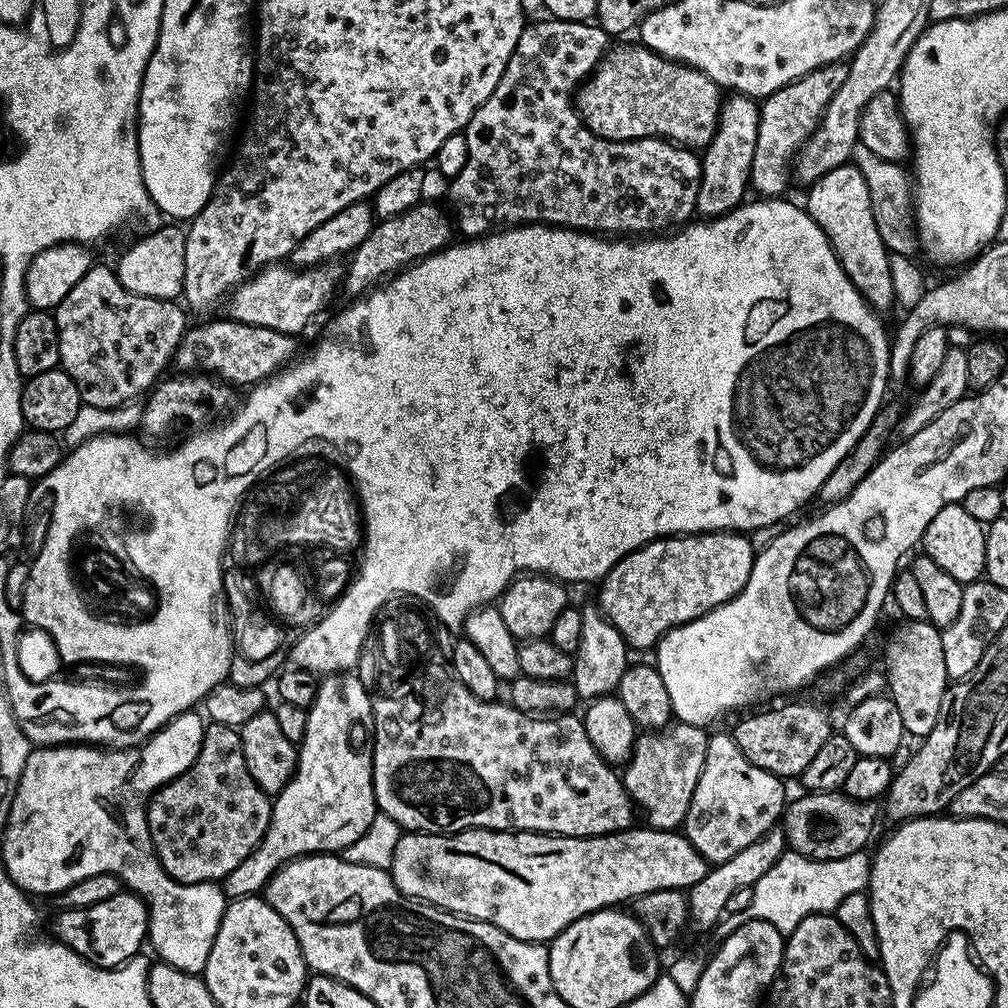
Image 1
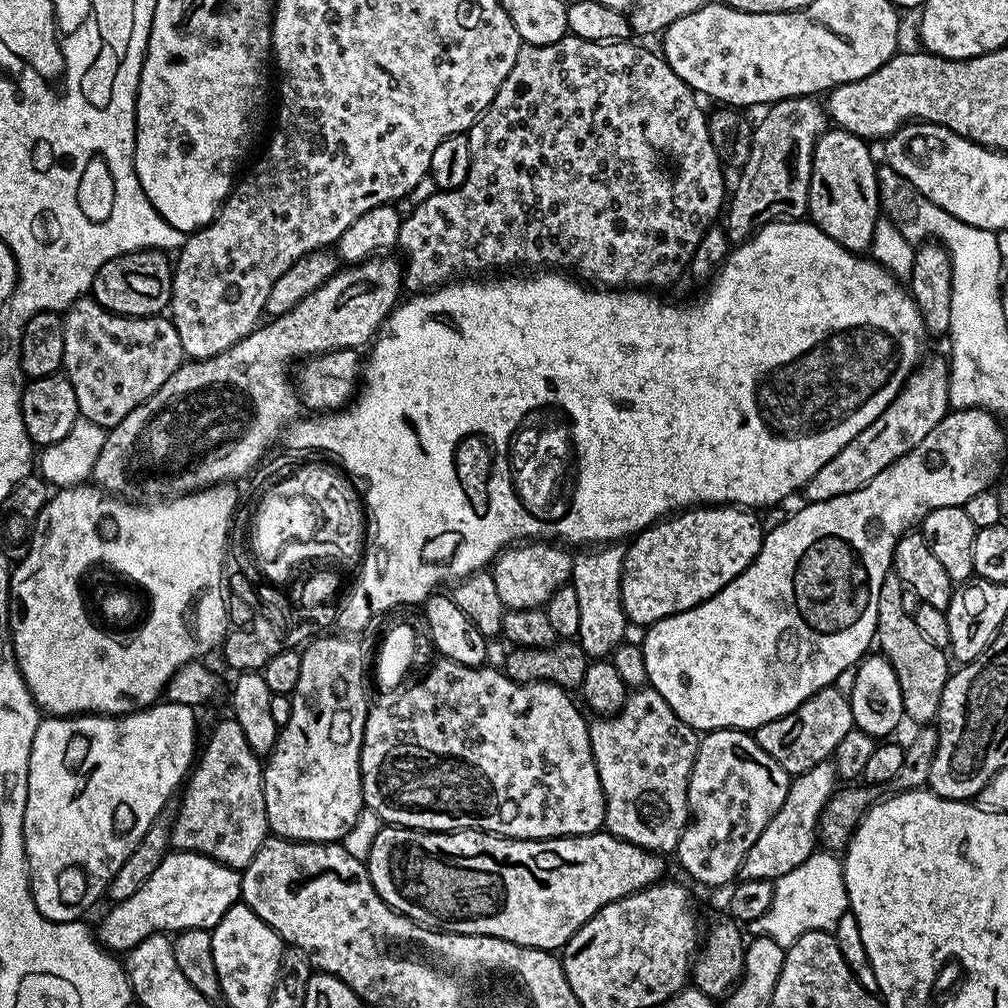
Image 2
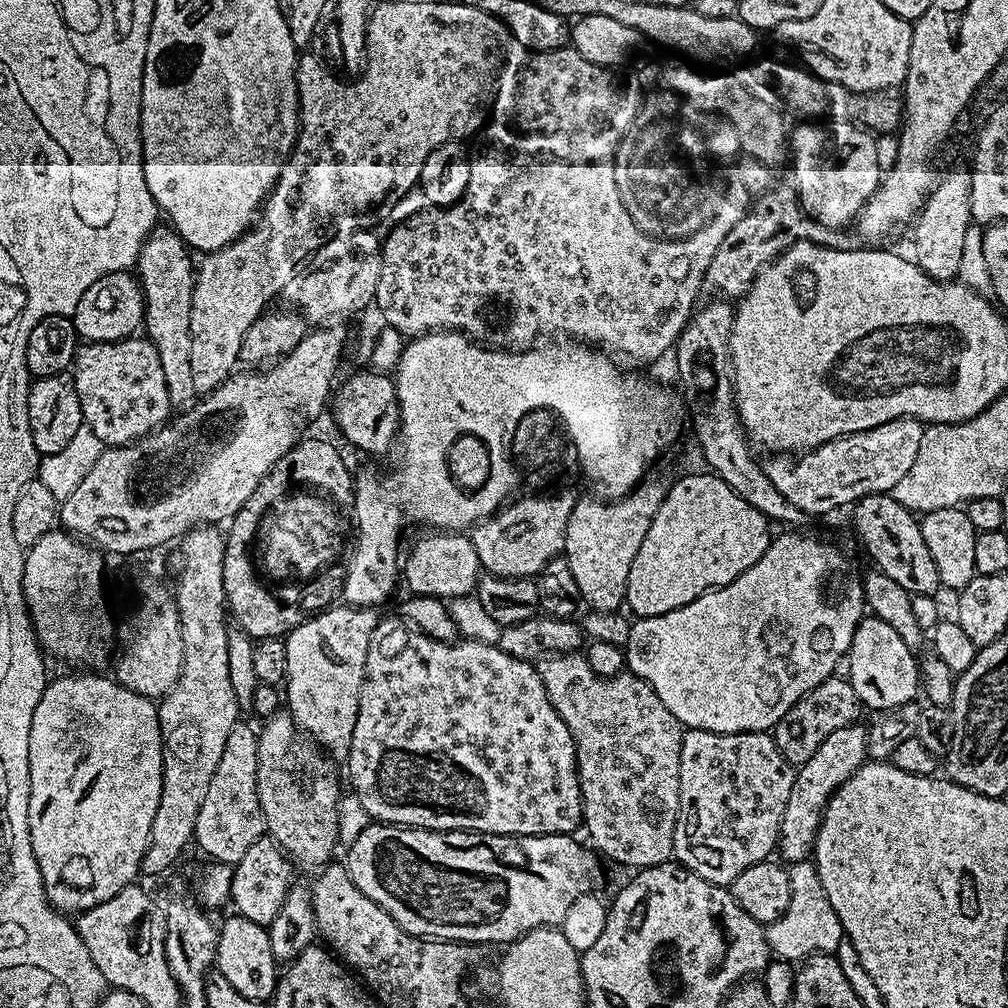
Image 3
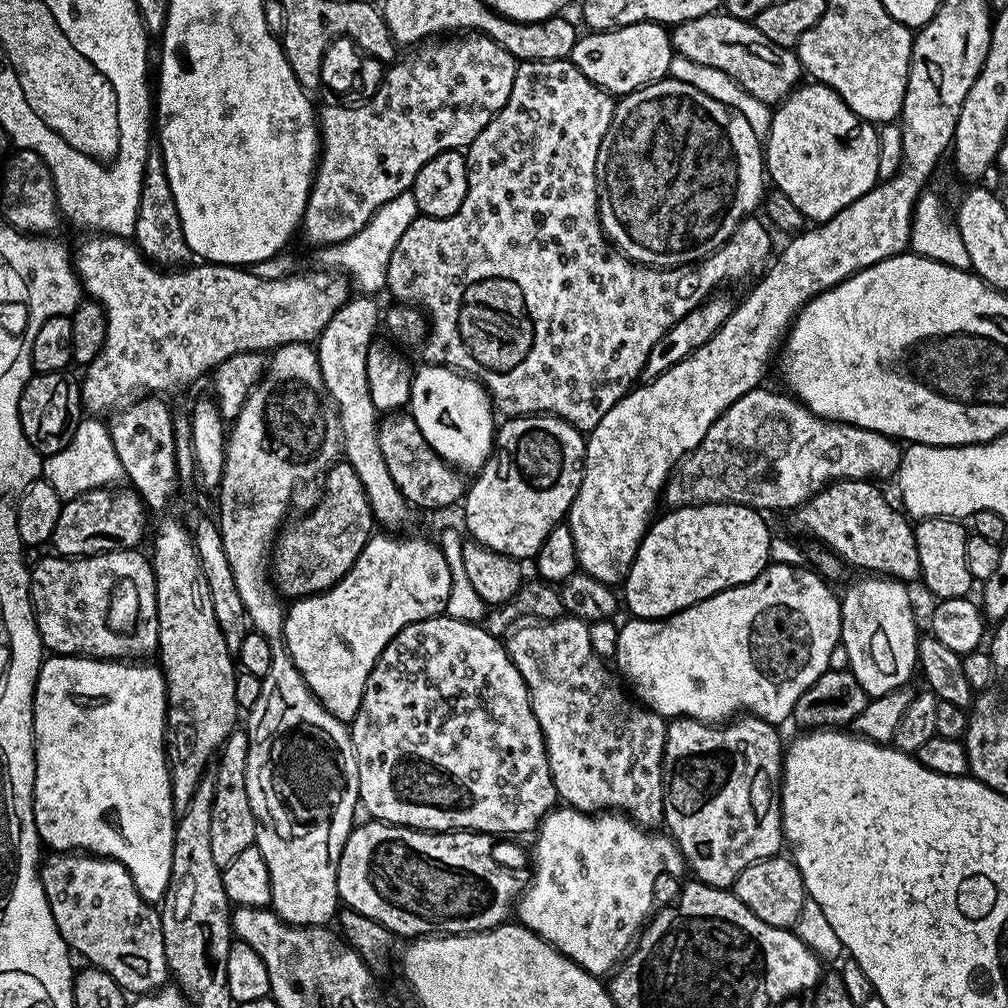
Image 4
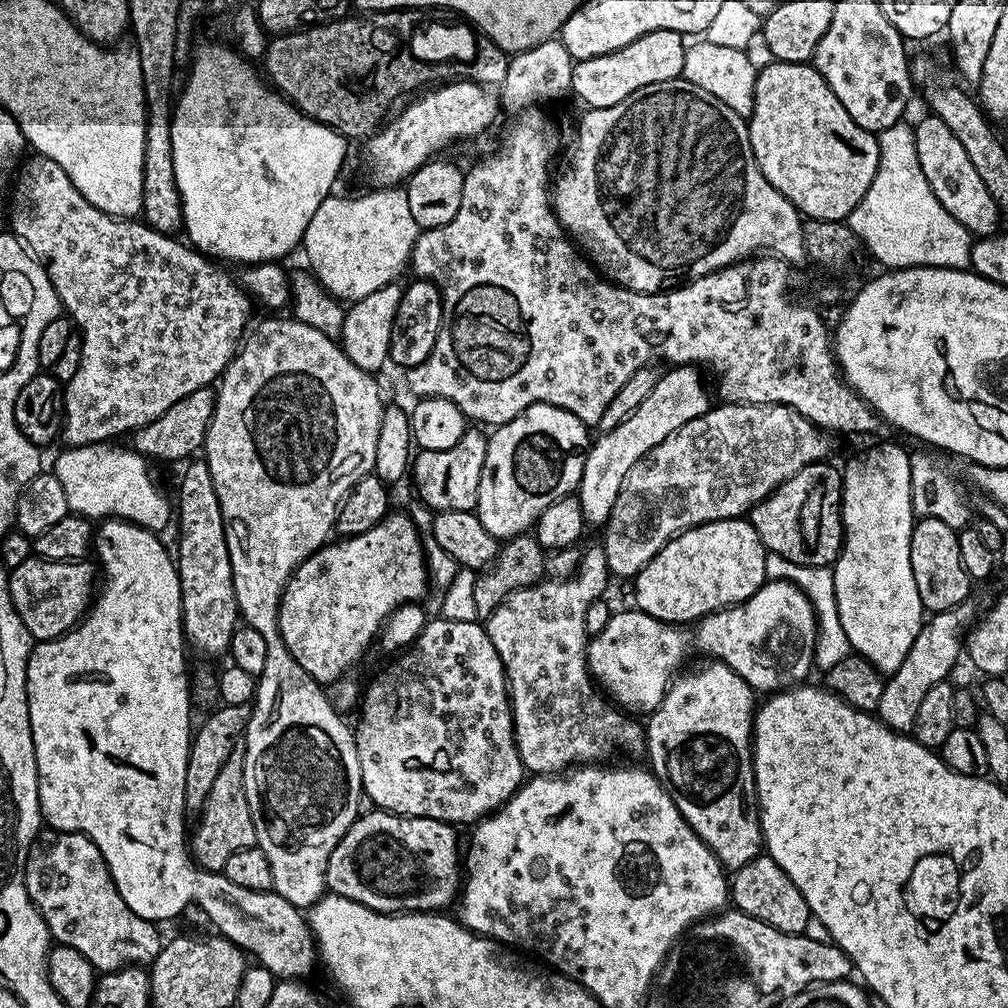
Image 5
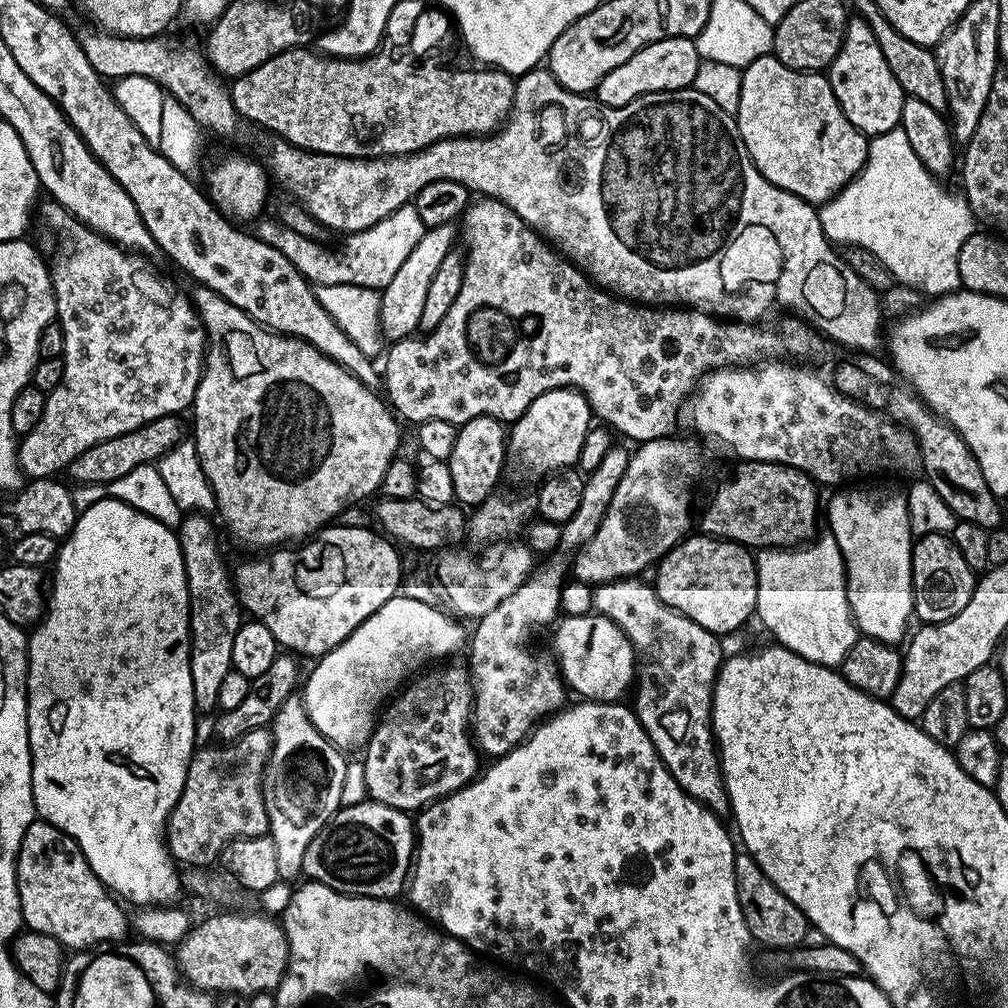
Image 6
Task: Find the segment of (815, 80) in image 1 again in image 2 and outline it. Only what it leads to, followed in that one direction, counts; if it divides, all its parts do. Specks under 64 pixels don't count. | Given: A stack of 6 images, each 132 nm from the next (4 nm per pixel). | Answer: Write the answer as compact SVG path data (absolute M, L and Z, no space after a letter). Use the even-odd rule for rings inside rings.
M791 96L771 105L768 112L759 121L755 121L752 129L752 145L750 158L739 169L736 189L731 189L730 199L726 204L726 231L729 241L747 240L753 232L757 232L764 224L777 222L800 222L808 216L808 195L810 194L810 174L816 143L829 127L830 120L826 108L819 99L811 96Z

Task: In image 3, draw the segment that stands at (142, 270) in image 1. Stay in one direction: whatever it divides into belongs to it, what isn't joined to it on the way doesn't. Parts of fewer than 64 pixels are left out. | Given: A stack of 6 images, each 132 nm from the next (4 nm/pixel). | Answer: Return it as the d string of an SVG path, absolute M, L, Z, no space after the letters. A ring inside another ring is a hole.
M131 271L106 274L102 278L98 278L98 282L91 284L86 290L86 294L82 294L76 311L72 313L70 319L76 327L77 337L81 341L101 344L102 342L129 339L135 333L132 331L136 327L139 329L144 323L144 288Z

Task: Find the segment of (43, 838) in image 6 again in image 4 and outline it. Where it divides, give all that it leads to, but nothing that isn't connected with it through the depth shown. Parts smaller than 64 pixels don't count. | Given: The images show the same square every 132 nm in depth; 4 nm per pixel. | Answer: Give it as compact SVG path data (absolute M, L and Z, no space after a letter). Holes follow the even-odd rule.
M52 854L49 857L39 865L40 881L50 902L56 928L64 935L69 949L73 953L81 952L91 967L110 974L125 993L143 994L163 988L170 973L164 957L160 914L138 894L126 866L95 854Z

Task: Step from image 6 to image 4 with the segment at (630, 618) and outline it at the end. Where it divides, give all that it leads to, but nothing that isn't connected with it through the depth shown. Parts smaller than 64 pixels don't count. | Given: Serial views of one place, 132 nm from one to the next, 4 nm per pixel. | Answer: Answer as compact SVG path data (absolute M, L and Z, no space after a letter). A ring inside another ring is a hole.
M751 714L741 715L739 718L733 719L731 722L724 722L717 726L712 722L705 722L702 720L693 720L691 718L676 718L668 724L666 730L666 746L664 747L664 775L666 777L666 783L664 786L664 824L666 825L667 835L671 836L676 841L676 847L680 849L682 855L684 855L684 863L690 869L691 875L695 879L699 880L702 884L709 884L715 888L731 889L732 883L738 878L738 874L742 870L746 870L746 866L750 866L754 862L759 860L765 860L771 856L777 855L781 851L782 845L785 843L784 839L784 819L780 816L780 785L782 783L782 769L784 766L784 752L782 751L782 744L780 748L780 736L778 733L777 725L768 724L765 720L760 720L757 716Z

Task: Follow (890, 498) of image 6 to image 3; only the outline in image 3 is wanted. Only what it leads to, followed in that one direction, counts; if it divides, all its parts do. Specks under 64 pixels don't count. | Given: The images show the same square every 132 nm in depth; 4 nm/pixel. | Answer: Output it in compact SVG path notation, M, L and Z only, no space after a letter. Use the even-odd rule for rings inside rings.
M869 615L856 627L851 649L846 657L847 679L852 681L854 694L865 709L883 710L911 704L921 687L921 669L914 653L898 638L894 626L886 626L877 616Z

